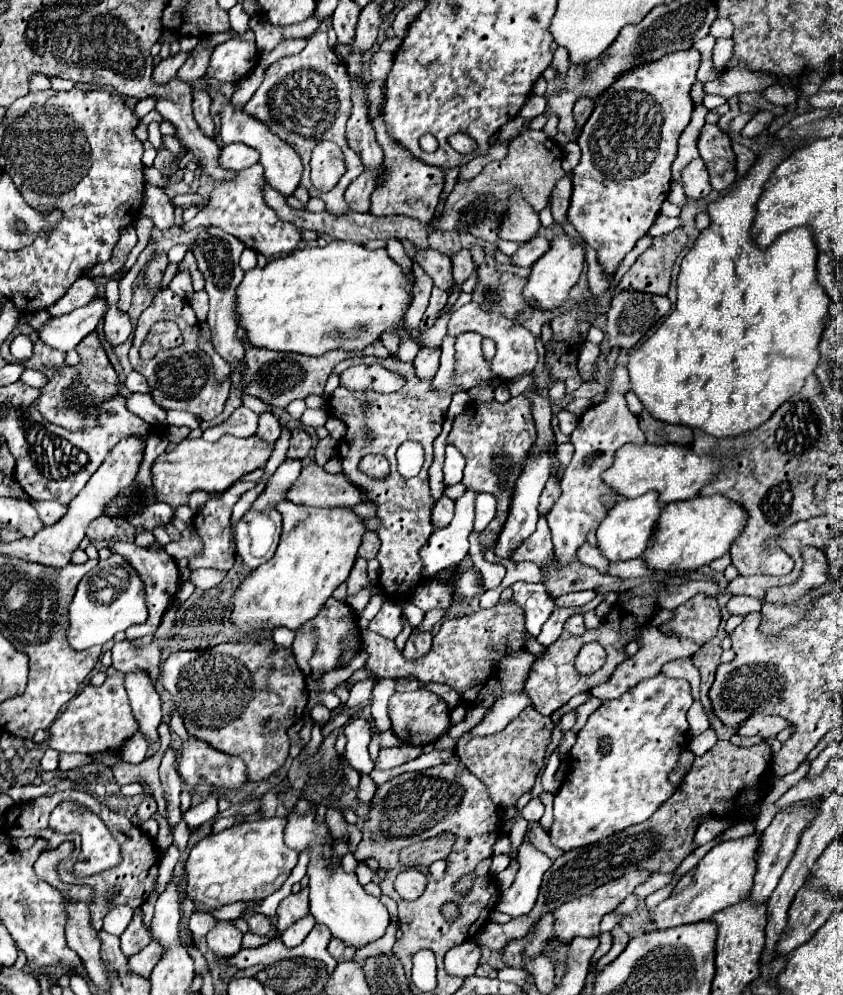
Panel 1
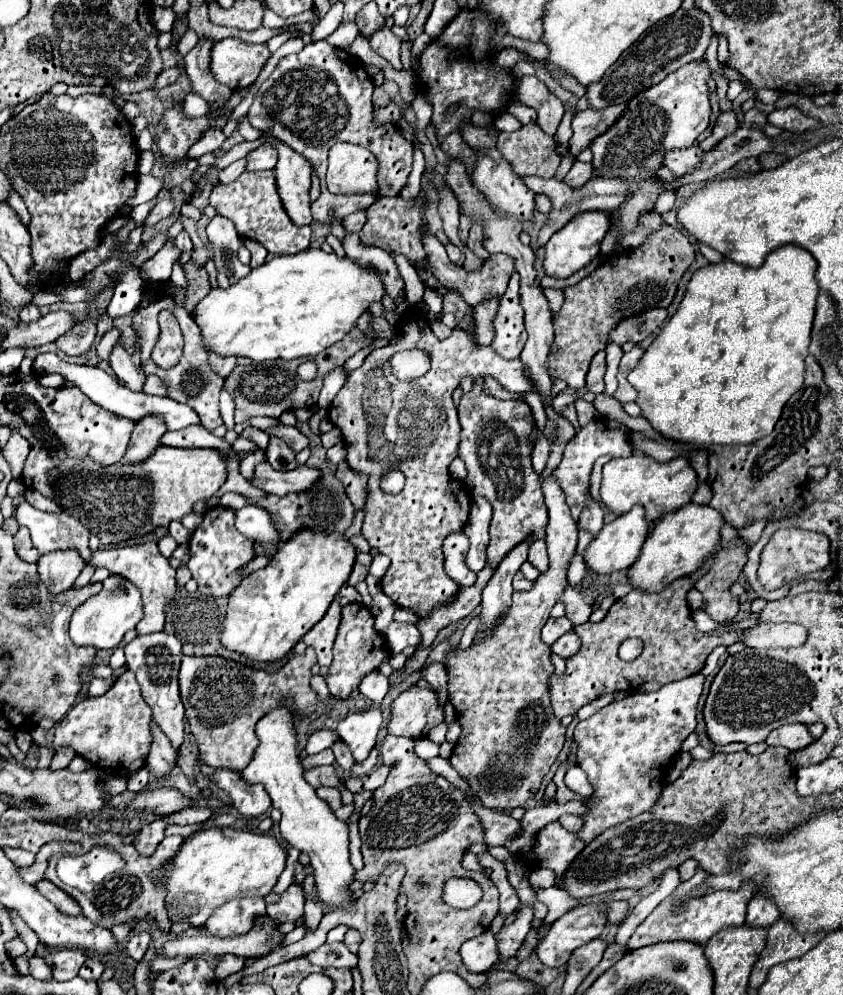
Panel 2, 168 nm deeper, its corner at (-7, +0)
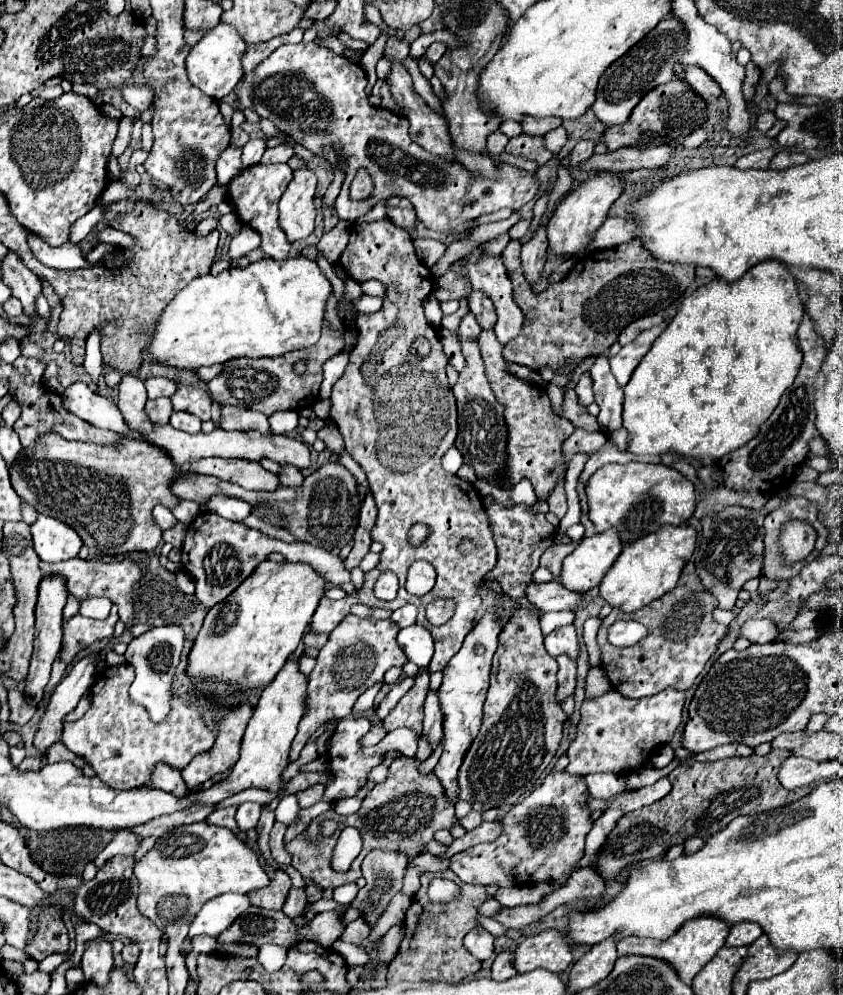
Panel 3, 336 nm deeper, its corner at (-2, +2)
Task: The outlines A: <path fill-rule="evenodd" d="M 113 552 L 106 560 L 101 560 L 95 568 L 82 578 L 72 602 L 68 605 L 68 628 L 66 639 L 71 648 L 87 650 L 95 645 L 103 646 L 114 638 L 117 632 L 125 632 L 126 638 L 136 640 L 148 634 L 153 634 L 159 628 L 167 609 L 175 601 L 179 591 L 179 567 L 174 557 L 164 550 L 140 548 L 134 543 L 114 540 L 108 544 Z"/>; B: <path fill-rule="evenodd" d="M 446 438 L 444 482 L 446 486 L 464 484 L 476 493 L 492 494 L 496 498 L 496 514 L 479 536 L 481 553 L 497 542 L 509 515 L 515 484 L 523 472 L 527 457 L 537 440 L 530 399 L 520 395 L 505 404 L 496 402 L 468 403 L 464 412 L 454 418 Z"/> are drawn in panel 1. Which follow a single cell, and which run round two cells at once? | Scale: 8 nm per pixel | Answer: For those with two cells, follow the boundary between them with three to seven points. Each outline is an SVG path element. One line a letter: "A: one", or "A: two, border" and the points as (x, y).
A: two, border (113, 554), (121, 555), (135, 570), (145, 594), (146, 619), (124, 631)
B: two, border (447, 445), (451, 443), (464, 458), (461, 482)

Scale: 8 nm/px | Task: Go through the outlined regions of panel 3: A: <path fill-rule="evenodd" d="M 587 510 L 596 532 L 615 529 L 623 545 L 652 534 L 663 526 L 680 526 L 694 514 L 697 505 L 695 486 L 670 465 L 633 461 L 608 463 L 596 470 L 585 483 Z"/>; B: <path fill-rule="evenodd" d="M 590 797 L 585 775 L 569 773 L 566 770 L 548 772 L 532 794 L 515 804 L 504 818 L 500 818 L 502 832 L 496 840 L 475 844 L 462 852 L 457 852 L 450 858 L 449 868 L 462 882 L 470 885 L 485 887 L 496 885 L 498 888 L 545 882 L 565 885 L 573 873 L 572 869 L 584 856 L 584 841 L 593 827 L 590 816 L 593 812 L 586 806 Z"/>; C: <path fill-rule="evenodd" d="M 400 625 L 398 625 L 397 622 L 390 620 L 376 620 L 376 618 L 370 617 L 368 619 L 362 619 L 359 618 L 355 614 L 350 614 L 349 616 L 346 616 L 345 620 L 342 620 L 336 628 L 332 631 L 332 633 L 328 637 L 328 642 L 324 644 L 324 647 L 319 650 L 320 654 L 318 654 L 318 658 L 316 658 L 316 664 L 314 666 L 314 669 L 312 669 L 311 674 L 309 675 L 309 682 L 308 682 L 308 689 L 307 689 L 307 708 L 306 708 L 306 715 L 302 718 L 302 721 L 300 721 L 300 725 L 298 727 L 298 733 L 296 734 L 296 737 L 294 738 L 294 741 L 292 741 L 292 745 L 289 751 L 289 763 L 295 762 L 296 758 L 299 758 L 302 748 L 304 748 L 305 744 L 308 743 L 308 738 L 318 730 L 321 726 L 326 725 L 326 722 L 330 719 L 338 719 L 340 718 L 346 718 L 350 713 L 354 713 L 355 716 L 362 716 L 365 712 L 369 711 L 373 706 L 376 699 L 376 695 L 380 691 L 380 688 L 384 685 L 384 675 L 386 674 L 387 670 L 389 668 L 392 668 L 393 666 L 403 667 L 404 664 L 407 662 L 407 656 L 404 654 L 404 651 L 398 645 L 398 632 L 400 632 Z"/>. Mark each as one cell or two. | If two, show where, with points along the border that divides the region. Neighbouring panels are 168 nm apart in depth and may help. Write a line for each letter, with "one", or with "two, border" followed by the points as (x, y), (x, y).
A: one
B: one
C: two, border (383, 681), (378, 681), (369, 687), (354, 702), (351, 707), (353, 711)

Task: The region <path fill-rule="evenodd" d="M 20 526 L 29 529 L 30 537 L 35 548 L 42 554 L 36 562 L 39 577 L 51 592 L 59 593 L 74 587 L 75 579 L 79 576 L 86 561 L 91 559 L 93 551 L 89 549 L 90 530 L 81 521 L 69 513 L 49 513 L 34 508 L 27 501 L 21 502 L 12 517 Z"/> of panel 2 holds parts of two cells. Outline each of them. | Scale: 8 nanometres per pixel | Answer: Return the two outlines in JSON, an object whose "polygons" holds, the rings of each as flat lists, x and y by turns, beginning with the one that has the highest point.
{"polygons":[[[21,502,12,517,20,526,29,529,35,548,43,555,53,550,76,548,85,561,91,559,90,530,69,513,49,513]],[[76,548,43,553,36,562,43,584,54,593,74,587,75,579,86,565,86,561]]]}

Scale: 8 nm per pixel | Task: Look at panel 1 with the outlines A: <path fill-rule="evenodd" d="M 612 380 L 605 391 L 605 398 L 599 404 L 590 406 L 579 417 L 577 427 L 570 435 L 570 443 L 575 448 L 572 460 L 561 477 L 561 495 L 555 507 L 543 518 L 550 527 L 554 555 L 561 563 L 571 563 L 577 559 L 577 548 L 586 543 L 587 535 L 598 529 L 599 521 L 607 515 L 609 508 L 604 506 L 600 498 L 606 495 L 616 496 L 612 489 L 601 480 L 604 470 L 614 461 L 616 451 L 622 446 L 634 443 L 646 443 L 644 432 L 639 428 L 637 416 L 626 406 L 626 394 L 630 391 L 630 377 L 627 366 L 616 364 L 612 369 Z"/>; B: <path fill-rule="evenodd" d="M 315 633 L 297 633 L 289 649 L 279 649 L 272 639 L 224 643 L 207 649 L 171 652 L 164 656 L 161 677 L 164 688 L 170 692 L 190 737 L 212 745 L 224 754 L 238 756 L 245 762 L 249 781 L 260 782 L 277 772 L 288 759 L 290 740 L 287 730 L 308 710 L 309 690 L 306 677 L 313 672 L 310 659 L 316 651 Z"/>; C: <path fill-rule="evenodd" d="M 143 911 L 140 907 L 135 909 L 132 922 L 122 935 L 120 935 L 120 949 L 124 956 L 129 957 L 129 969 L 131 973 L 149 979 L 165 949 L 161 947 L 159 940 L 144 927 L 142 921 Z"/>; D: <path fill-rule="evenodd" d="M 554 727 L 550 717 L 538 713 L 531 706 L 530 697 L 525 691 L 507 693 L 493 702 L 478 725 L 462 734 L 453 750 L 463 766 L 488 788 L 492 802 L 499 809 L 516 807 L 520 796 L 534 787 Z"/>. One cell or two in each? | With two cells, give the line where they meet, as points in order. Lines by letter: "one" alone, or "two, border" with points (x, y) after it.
A: one
B: two, border (290, 647), (295, 662), (305, 677)
C: two, border (151, 936), (149, 942), (142, 949), (129, 957)
D: two, border (530, 706), (526, 706), (501, 730), (495, 733), (475, 736), (468, 732)

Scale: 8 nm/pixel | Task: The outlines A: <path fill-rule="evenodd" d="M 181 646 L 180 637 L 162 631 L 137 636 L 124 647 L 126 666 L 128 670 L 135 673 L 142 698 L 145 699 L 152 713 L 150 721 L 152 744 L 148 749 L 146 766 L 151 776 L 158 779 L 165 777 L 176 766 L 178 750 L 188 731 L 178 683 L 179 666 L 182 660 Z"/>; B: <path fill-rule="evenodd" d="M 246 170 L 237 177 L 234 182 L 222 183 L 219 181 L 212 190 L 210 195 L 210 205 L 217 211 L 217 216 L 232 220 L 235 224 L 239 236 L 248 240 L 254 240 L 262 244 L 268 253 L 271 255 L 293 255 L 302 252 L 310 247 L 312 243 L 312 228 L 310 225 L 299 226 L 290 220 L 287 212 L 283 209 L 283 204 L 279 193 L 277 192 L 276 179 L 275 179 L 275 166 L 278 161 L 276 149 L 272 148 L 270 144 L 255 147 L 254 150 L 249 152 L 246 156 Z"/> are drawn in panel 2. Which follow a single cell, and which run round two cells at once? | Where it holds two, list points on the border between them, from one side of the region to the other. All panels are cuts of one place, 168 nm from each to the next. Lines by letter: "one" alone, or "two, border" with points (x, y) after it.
A: two, border (152, 719), (164, 733), (170, 745), (177, 751)
B: two, border (273, 169), (259, 170), (246, 170)

